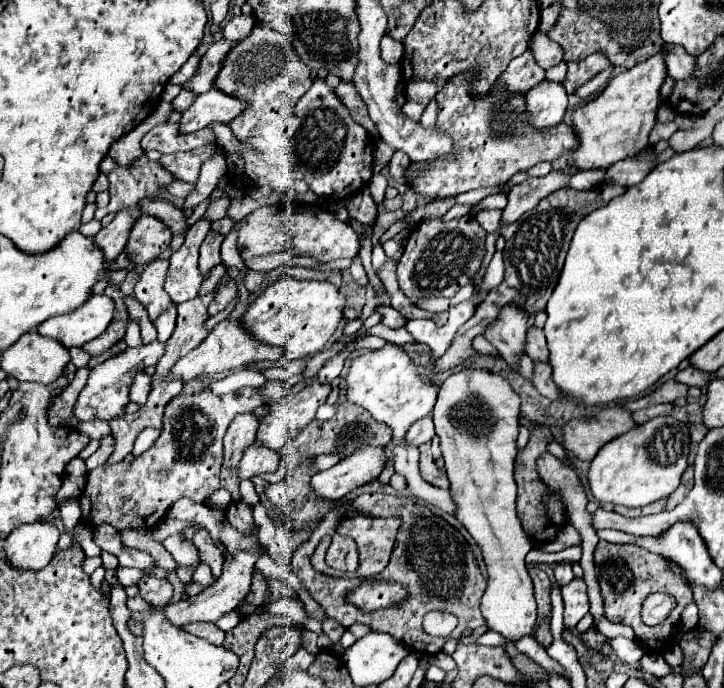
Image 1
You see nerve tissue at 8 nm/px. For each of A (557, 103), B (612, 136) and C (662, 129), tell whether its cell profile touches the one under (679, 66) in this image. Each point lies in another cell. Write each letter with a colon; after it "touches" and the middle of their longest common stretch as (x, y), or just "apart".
A: apart
B: touches (665, 60)
C: apart

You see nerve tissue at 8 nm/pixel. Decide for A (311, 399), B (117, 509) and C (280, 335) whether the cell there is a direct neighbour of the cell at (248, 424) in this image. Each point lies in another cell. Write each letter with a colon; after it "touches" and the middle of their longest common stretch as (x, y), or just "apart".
A: touches (257, 429)
B: touches (225, 433)
C: apart

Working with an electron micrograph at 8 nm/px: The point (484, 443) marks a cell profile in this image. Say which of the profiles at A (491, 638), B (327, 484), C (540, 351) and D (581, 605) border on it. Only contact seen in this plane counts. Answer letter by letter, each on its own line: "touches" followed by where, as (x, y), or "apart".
A: touches (500, 634)
B: apart
C: apart
D: apart

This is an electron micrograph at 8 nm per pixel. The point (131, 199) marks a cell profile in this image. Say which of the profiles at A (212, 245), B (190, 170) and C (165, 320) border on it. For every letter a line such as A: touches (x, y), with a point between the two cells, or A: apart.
A: apart
B: touches (168, 169)
C: apart

